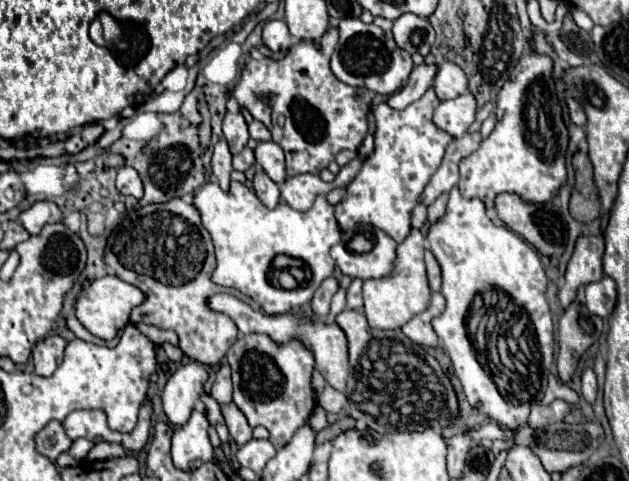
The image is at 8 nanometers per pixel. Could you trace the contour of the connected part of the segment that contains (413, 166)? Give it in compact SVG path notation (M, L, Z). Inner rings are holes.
M432 87L402 111L390 109L386 103L374 107L376 133L374 153L364 161L358 175L346 187L346 197L336 205L336 219L342 231L352 231L356 225L366 223L382 229L396 243L410 231L410 213L418 203L420 191L426 187L432 173L440 167L446 145L452 137L432 123L432 113L438 107Z

